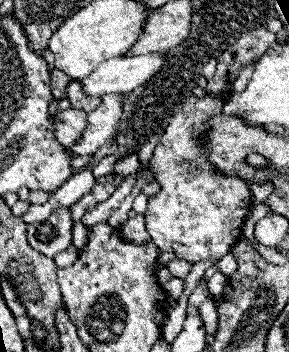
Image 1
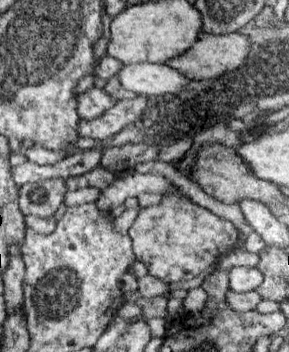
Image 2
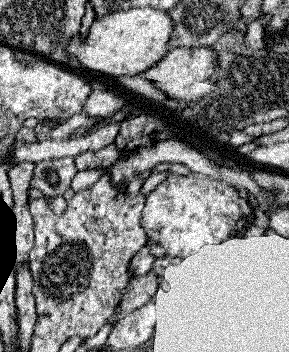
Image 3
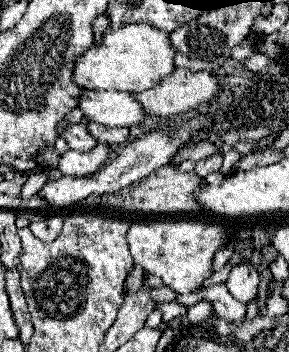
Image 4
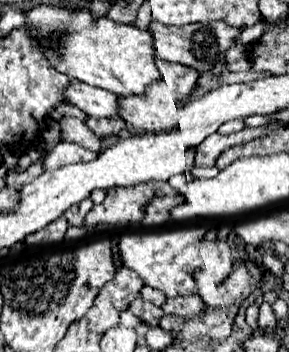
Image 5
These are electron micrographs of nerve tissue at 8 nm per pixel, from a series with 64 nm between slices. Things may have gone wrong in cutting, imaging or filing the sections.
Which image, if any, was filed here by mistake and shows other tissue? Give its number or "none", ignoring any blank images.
none

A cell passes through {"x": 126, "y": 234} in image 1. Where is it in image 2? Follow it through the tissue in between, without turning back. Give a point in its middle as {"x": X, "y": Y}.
{"x": 123, "y": 224}

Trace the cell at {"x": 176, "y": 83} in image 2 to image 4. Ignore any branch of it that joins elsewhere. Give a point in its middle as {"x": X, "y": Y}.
{"x": 116, "y": 109}

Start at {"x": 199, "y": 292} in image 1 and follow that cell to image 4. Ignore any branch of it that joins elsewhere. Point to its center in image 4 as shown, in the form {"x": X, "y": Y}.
{"x": 170, "y": 310}

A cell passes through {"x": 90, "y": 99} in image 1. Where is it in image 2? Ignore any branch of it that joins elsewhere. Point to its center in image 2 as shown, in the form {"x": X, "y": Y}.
{"x": 113, "y": 86}

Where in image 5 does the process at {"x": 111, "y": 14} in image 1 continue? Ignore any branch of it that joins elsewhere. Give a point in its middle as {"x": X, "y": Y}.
{"x": 119, "y": 58}

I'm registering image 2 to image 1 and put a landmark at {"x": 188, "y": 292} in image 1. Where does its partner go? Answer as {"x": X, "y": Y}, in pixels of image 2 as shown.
{"x": 144, "y": 305}

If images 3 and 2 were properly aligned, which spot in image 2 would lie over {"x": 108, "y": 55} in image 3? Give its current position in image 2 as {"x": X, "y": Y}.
{"x": 130, "y": 43}

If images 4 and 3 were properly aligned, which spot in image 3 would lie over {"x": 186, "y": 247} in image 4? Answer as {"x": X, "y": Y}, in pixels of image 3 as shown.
{"x": 202, "y": 221}

